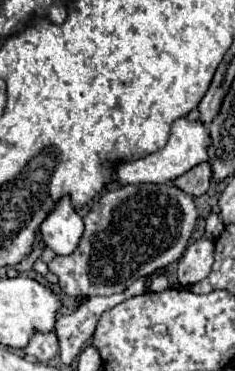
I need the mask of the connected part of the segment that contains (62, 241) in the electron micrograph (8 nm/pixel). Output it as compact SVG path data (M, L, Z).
M62 196L58 204L48 212L46 220L40 224L42 240L56 254L72 254L84 232L84 222L70 202L70 196Z

